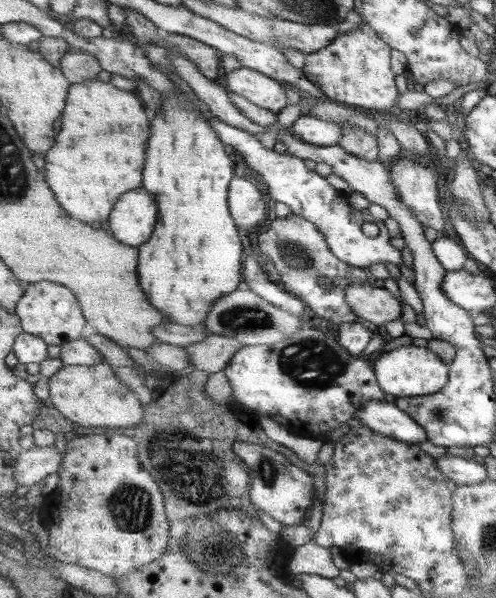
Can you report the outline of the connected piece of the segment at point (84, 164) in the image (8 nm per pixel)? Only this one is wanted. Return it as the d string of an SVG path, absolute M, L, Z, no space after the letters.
M98 78L83 83L73 83L67 109L63 116L63 129L58 134L58 144L48 154L48 180L62 206L78 220L89 225L94 222L111 222L118 201L126 193L145 186L146 161L153 135L153 115L145 101L135 91L120 90L112 83Z

